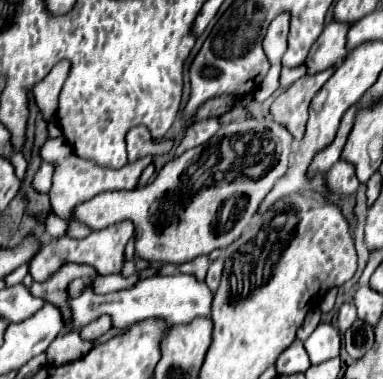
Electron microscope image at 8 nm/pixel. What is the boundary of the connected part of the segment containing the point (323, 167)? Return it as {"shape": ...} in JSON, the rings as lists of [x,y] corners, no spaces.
{"shape":[[[350,106],[350,108],[346,110],[346,114],[344,114],[344,118],[342,118],[342,122],[340,122],[338,134],[336,134],[332,146],[326,146],[326,148],[324,148],[320,154],[316,154],[316,158],[312,160],[312,166],[310,166],[312,172],[314,172],[314,170],[326,172],[326,170],[340,158],[342,148],[344,148],[344,144],[346,144],[346,140],[348,140],[348,134],[350,134],[350,130],[352,130],[356,112],[358,112],[358,106]]]}

